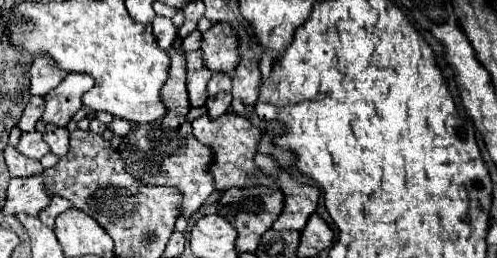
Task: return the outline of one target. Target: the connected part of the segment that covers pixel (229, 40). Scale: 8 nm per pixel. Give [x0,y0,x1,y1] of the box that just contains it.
[202,22,238,74]

